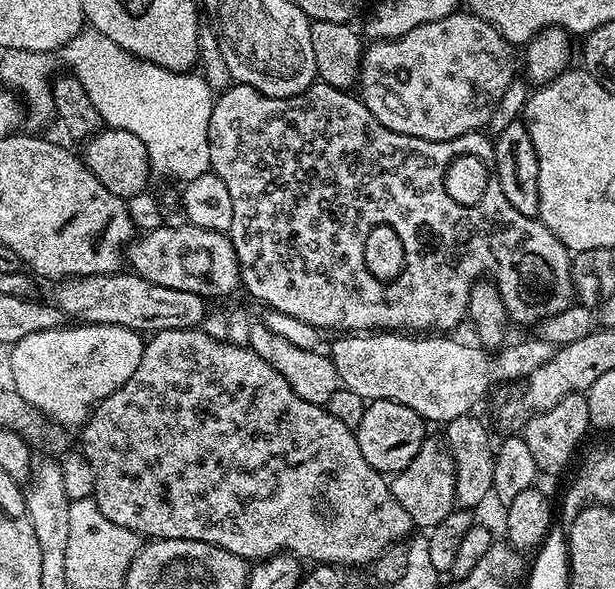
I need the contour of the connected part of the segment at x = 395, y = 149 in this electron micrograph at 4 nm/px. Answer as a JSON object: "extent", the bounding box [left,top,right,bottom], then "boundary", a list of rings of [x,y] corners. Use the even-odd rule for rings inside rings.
{"extent":[210,83,575,333],"boundary":[[[317,83],[311,89],[298,93],[295,97],[265,97],[258,89],[250,85],[234,85],[223,93],[217,94],[210,120],[210,168],[222,178],[228,187],[232,199],[232,219],[229,232],[232,234],[234,249],[238,252],[238,263],[243,270],[250,273],[263,273],[266,277],[246,277],[240,281],[241,288],[247,289],[258,301],[263,301],[270,309],[283,313],[286,317],[295,317],[306,325],[315,325],[318,329],[342,329],[338,331],[437,331],[446,333],[452,330],[467,316],[469,296],[473,284],[482,278],[491,280],[497,287],[507,316],[514,322],[524,325],[537,324],[547,317],[570,307],[575,300],[574,283],[570,279],[570,266],[572,257],[570,251],[564,246],[539,218],[522,221],[516,209],[507,205],[500,207],[486,207],[479,205],[472,208],[463,208],[450,197],[448,189],[448,170],[456,156],[456,143],[450,140],[426,140],[419,137],[409,137],[403,133],[393,133],[384,127],[368,111],[366,104],[357,96],[349,97],[347,90],[334,85]],[[452,214],[452,221],[446,233],[446,217]],[[386,224],[394,231],[404,249],[403,269],[396,279],[390,282],[381,282],[368,271],[364,260],[365,248],[361,246],[362,237],[369,237],[374,227]]]}

